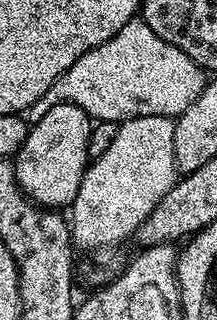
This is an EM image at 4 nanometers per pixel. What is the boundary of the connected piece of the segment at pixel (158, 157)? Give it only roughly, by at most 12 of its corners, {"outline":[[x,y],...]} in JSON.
{"outline":[[174,121],[121,122],[68,213],[75,246],[137,234],[180,174]]}

